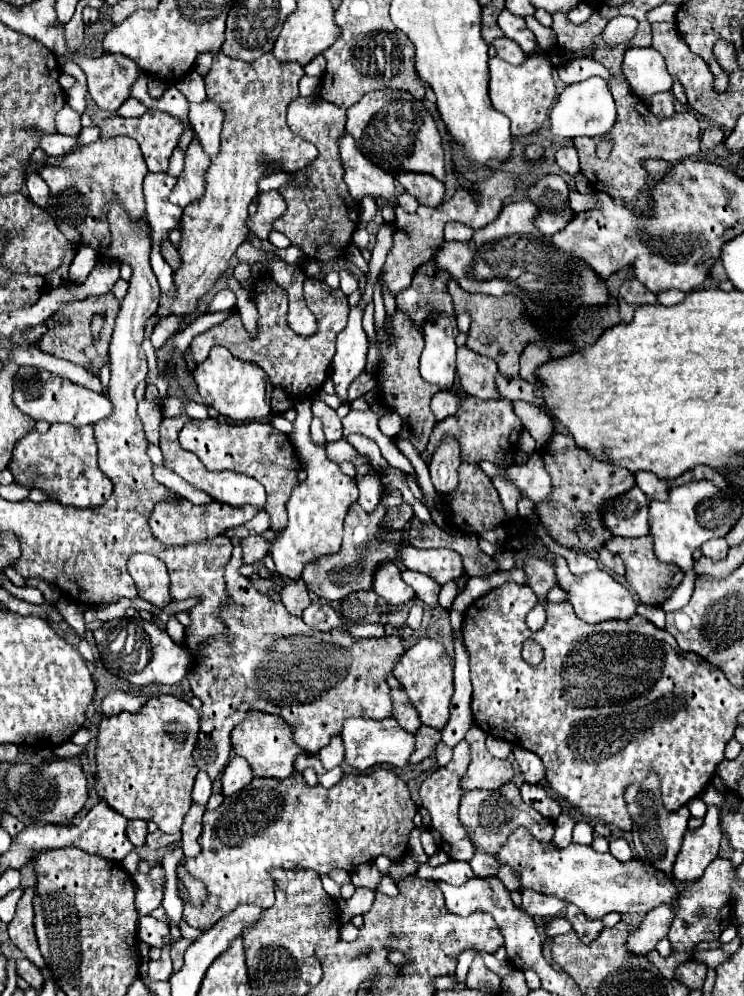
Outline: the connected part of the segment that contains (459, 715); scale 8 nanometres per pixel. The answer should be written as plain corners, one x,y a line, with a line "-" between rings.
460,630
456,632
454,642
456,662
454,662
454,696
450,704
450,720
446,728
442,730
442,742
450,748
454,748
468,732
472,722
470,712
470,696
472,696
472,684
468,674
468,652
464,650
464,642
460,638

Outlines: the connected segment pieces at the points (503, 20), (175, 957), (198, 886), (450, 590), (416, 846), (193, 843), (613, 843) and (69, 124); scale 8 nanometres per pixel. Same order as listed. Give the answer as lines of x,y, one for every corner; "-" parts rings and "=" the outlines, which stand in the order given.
502,10
500,16
498,16
498,24
500,24
504,36
512,38
514,42
518,42
526,54
530,54
536,48
534,34
526,28
524,18
514,16
510,10
=
180,938
180,940
176,940
176,942
170,946
170,956
172,956
172,968
174,968
174,972
178,972
178,970
182,968
182,964
184,964
184,950
186,950
190,944
192,944
190,940
=
182,866
178,868
178,872
182,872
182,874
180,874
180,880
182,880
184,886
188,888
188,892
190,892
190,896
192,896
192,902
194,902
194,904
204,902
204,898
206,898
206,894
204,894
204,884
202,884
202,882
194,882
194,878
188,878
188,872
186,872
=
454,580
448,582
448,584
444,584
444,586
442,586
442,592
440,592
440,600
438,600
438,604
440,604
446,612
450,612
456,594
458,594
458,592
456,592
456,584
454,584
=
422,825
421,827
414,828
410,834
407,846
408,854
410,854
420,864
427,863
429,859
422,848
422,844
419,838
422,828
425,828
425,826
=
192,802
188,814
184,816
184,824
182,824
182,848
184,848
184,860
200,854
200,844
198,844
198,836
202,830
202,814
204,814
204,806
=
614,838
610,840
610,850
608,850
616,860
620,862
628,862
632,860
632,848
624,838
=
66,104
66,106
58,112
58,116
56,116
56,130
58,130
60,134
66,134
66,136
78,136
80,130
82,130
80,114

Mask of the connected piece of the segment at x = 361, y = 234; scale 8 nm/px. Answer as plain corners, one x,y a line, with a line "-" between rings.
359,223
352,235
352,240
354,241
357,248
366,248
369,243
369,233
366,228

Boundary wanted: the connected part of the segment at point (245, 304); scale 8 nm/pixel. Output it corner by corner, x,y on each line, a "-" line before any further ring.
231,275
228,278
228,288
236,292
236,306
238,306
238,312
240,312
240,318
242,318
242,324
246,328
246,332
250,336
256,336
256,328
258,328
258,310
256,310
256,304
254,304
254,298
250,292
246,292
238,281

